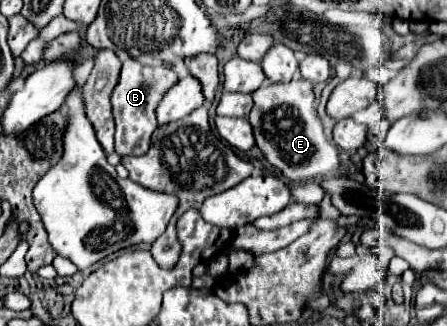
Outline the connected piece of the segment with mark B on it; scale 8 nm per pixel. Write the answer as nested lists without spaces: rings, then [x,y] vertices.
[[[129,58],[123,62],[119,82],[111,94],[113,118],[117,124],[115,132],[115,152],[119,156],[139,156],[149,150],[151,134],[157,128],[155,108],[161,102],[163,94],[177,82],[177,74],[167,66],[143,66],[139,60]]]

